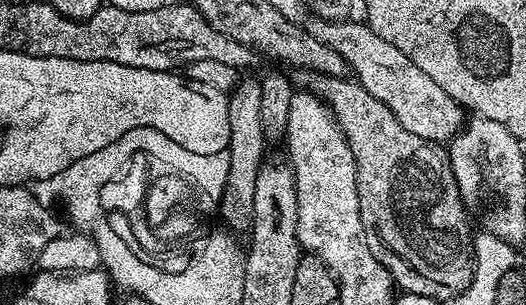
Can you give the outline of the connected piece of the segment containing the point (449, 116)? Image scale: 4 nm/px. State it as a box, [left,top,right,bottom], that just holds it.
[303,17,467,145]

